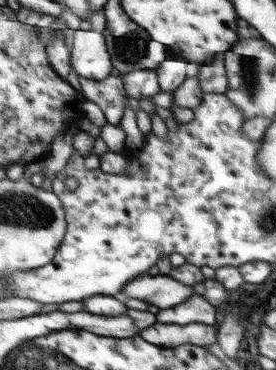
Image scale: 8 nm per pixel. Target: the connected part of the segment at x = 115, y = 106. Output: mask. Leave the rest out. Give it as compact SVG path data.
M114 72L106 81L90 80L78 75L77 81L87 100L100 106L107 122L112 126L120 125L124 110L128 108L124 97L130 97L125 89L122 75Z

